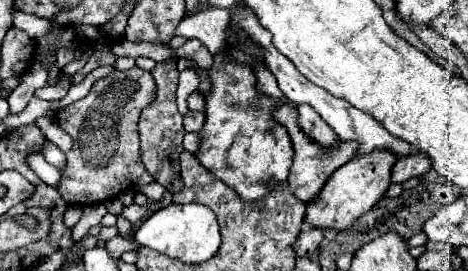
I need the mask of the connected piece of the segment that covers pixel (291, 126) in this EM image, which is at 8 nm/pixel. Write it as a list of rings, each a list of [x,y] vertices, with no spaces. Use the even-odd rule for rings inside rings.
[[[280,105],[272,113],[274,113],[276,121],[280,121],[288,129],[288,133],[292,137],[292,143],[294,143],[294,153],[296,155],[294,155],[294,163],[292,163],[292,169],[290,169],[288,187],[290,187],[290,191],[298,199],[302,199],[304,203],[308,203],[308,201],[312,201],[320,193],[320,189],[324,187],[324,183],[328,181],[328,177],[338,169],[338,165],[344,165],[344,163],[348,163],[354,157],[356,145],[340,141],[334,149],[322,149],[320,145],[314,145],[308,137],[304,137],[304,133],[298,129],[298,125],[296,125],[296,109],[292,109],[288,105]]]

